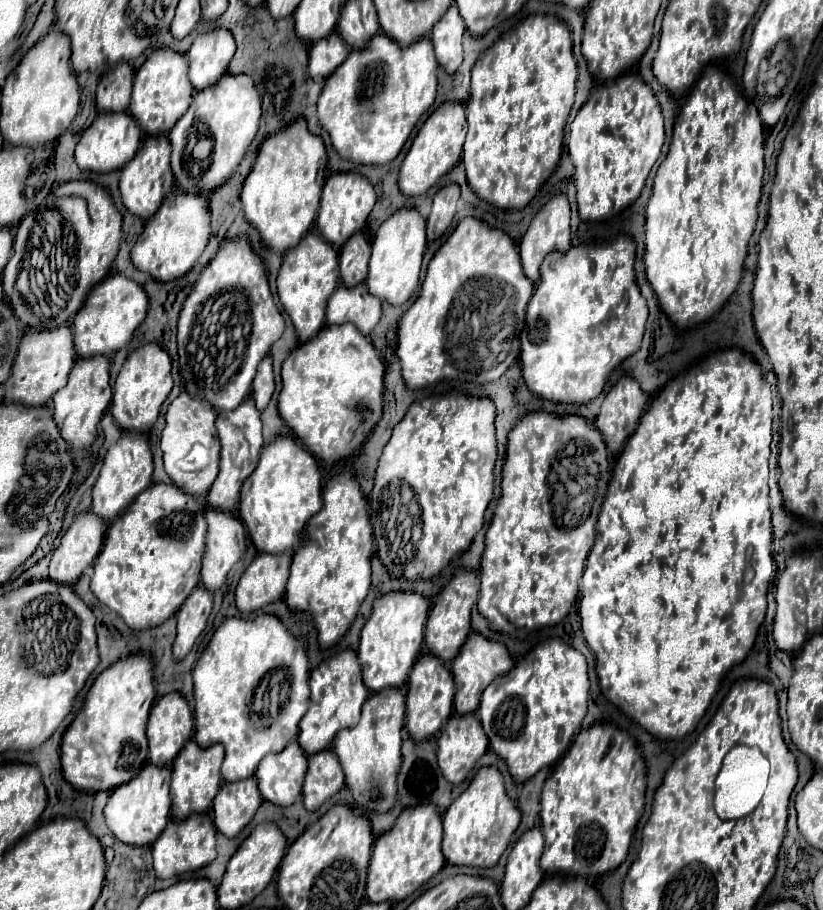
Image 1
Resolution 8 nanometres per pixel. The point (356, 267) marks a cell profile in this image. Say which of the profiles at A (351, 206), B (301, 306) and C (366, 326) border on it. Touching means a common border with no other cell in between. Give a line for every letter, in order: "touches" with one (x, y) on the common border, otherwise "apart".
A: touches (349, 237)
B: touches (338, 267)
C: touches (351, 286)

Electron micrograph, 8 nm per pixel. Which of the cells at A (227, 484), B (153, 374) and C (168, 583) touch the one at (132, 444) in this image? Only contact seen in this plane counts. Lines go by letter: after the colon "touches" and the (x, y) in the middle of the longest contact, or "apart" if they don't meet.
A: apart
B: touches (134, 431)
C: touches (129, 504)

